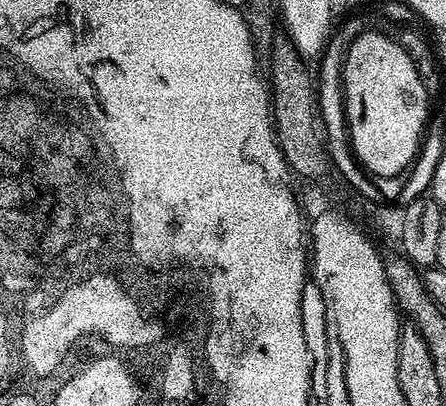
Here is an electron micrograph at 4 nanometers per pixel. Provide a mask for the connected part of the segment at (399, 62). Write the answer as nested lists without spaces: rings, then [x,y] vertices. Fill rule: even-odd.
[[[377,31],[361,34],[346,53],[342,64],[342,91],[345,96],[346,123],[349,143],[362,169],[373,176],[392,176],[409,170],[419,154],[426,123],[426,85],[414,58],[401,43],[389,37],[389,32]]]

